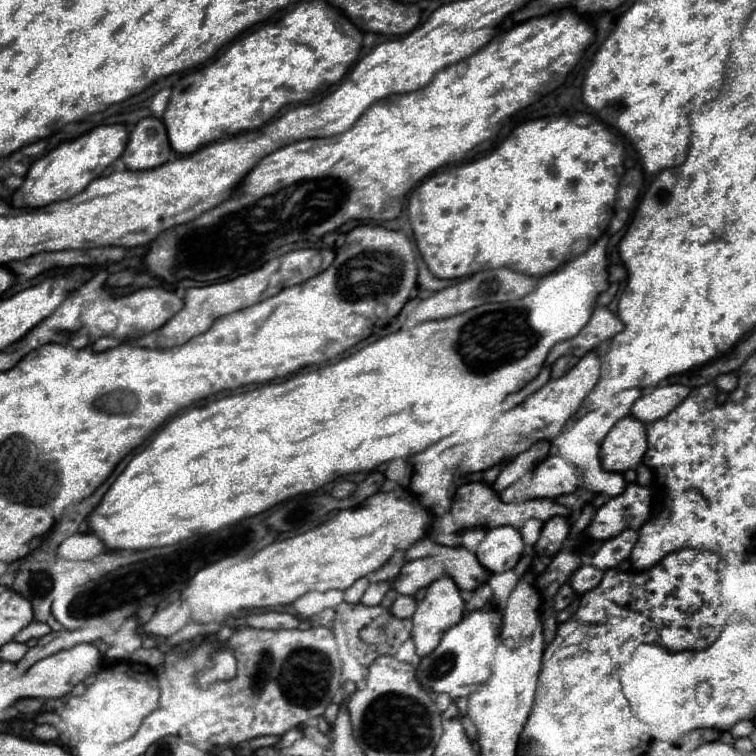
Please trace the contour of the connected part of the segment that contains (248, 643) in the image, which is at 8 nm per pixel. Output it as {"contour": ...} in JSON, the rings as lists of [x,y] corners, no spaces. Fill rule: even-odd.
{"contour":[[[244,627],[226,645],[238,659],[236,679],[214,683],[208,689],[196,687],[196,673],[212,665],[210,653],[214,647],[208,641],[184,657],[178,653],[165,654],[158,709],[166,709],[178,723],[176,736],[194,745],[234,747],[260,735],[284,735],[324,715],[324,709],[342,685],[336,639],[326,627],[310,627],[306,631]]]}

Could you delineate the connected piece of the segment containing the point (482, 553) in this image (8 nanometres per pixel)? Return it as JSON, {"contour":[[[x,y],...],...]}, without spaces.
{"contour":[[[494,527],[486,531],[484,541],[478,545],[478,561],[492,573],[514,569],[524,551],[524,541],[516,527]]]}

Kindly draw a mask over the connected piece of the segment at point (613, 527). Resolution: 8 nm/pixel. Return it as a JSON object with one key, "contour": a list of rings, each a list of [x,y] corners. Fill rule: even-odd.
{"contour":[[[630,483],[626,491],[604,503],[586,529],[592,541],[606,541],[624,529],[640,529],[650,515],[652,493],[648,487]]]}

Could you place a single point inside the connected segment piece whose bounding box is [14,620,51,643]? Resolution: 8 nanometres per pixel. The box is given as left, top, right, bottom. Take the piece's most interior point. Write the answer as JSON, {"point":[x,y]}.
{"point":[36,629]}

